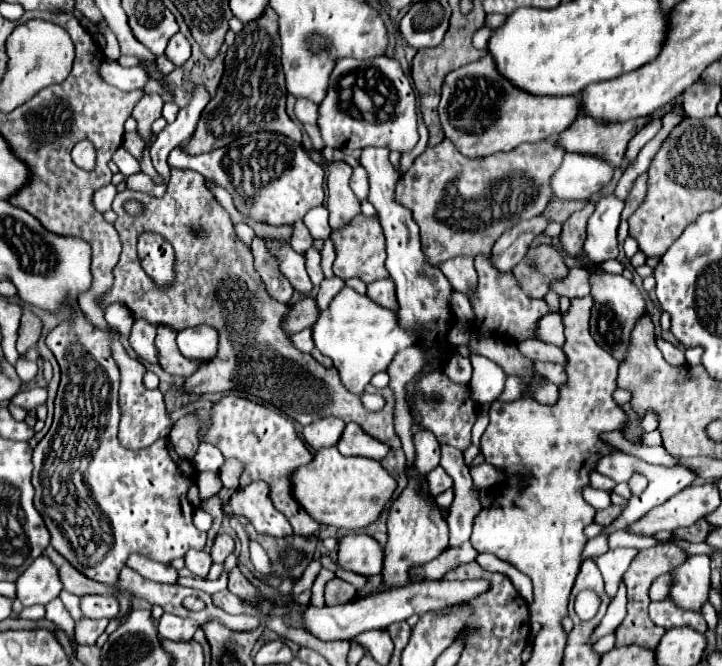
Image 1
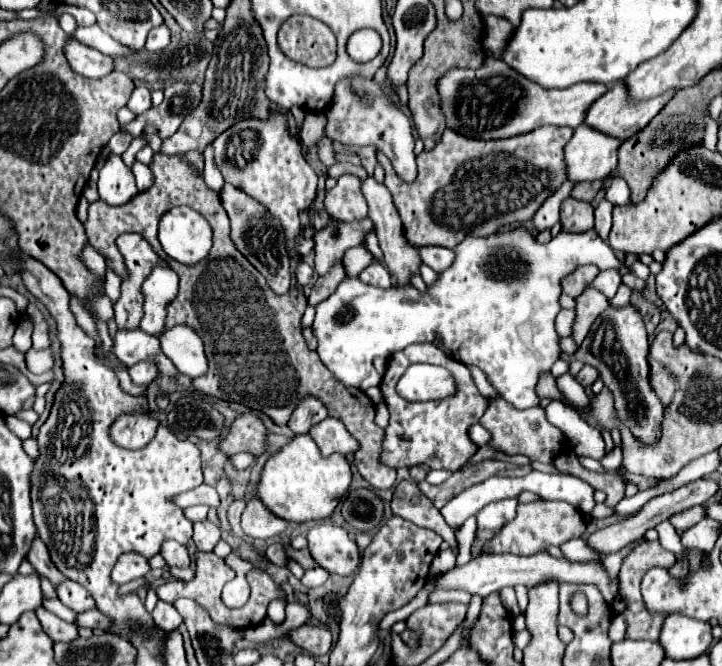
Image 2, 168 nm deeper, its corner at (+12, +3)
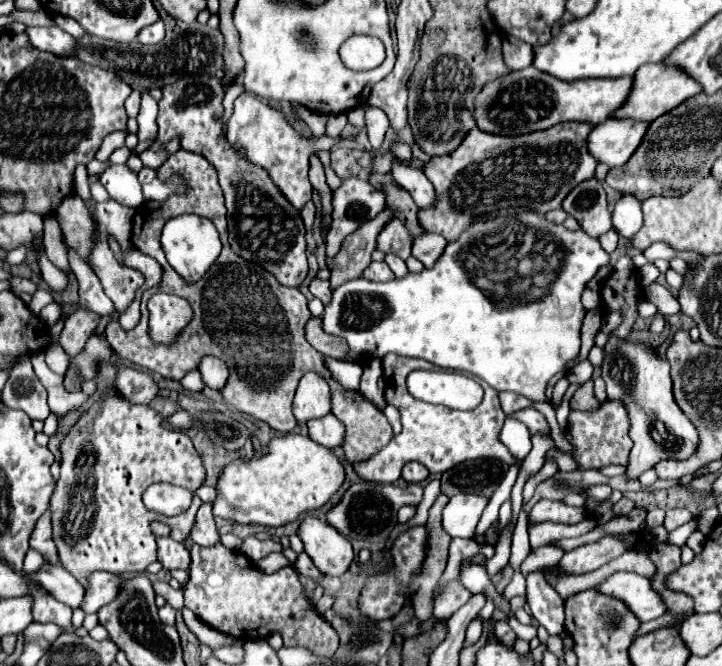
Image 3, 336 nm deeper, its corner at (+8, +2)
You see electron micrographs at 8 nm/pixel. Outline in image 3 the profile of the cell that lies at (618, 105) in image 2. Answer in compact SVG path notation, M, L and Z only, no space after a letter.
M664 61L648 63L648 65L642 65L634 73L632 93L630 93L628 101L614 113L614 117L636 117L638 121L654 121L660 115L672 111L674 107L678 107L680 103L684 103L686 99L690 99L698 93L702 93L702 85L698 81L694 81L680 67L676 69L676 67L670 67L670 65L664 65Z

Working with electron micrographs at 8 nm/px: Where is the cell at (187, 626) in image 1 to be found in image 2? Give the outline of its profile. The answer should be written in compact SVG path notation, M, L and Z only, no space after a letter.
M164 602L156 604L152 618L154 618L156 626L166 630L166 632L172 632L182 624L182 616L176 612L176 608L172 604L164 604Z

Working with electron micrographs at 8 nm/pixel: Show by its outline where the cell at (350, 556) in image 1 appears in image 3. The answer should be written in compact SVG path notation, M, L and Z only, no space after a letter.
M306 517L298 527L304 551L324 575L342 575L348 571L354 551L350 541L322 519Z

